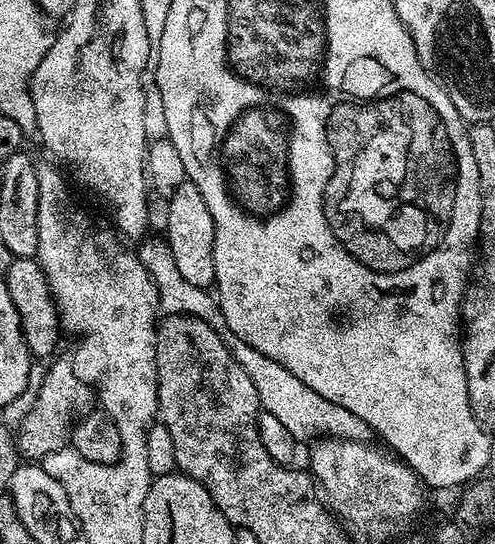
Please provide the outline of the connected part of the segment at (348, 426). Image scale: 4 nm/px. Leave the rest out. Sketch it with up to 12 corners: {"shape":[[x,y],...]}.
{"shape":[[228,335],[241,370],[296,442],[364,442],[371,429],[281,362]]}

